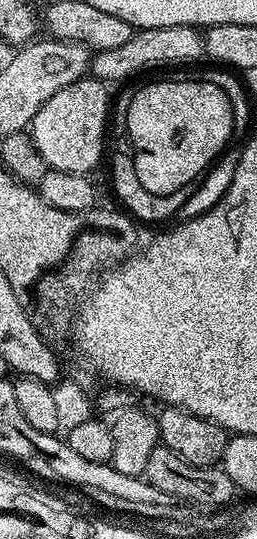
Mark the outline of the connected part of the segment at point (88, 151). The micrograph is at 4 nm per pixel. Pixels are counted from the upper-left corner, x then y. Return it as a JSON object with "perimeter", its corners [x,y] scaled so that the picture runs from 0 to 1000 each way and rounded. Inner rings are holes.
{"perimeter":[[[327,145],[284,152],[284,160],[253,160],[253,167],[222,167],[113,232],[113,250],[152,280],[152,289],[175,299],[187,314],[218,319],[350,321],[350,312],[401,289],[401,236],[416,230],[416,171],[420,158],[393,148]]]}

